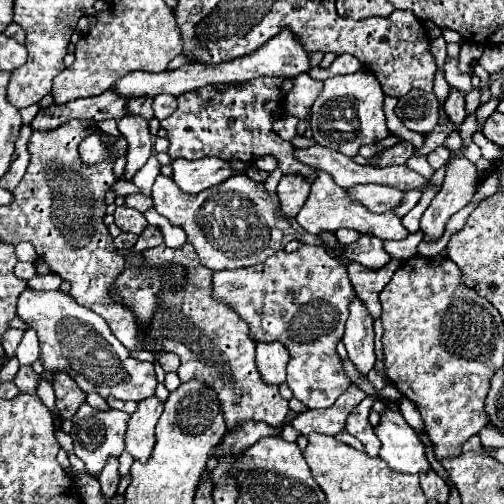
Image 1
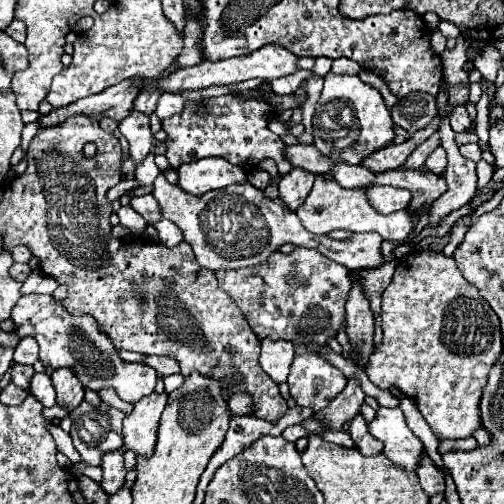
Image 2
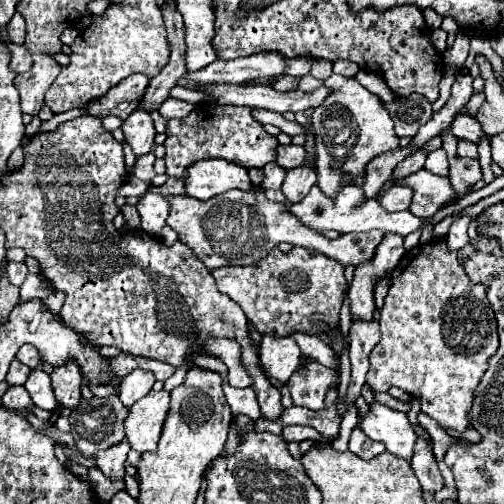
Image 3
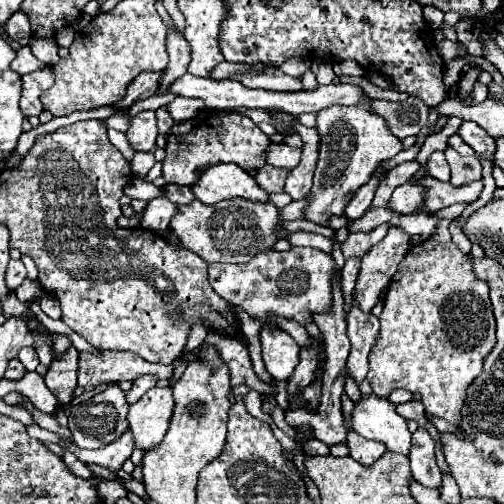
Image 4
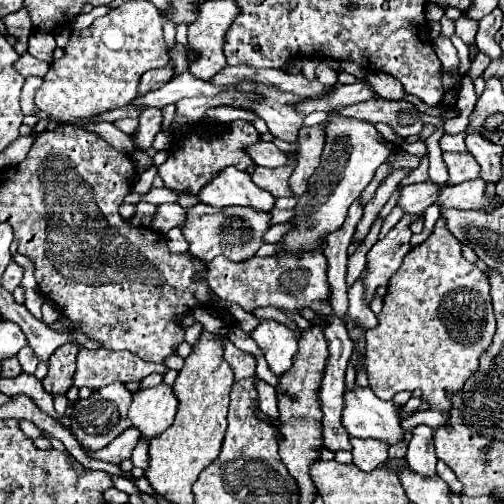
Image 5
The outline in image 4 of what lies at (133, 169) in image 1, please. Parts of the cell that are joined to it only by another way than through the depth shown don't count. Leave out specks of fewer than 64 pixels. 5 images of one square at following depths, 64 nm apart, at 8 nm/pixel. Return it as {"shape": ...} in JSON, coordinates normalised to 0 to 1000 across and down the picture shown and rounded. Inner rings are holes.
{"shape":[[[286,218],[258,234],[258,250],[250,258],[254,282],[270,302],[298,302],[310,294],[310,226],[302,218]]]}

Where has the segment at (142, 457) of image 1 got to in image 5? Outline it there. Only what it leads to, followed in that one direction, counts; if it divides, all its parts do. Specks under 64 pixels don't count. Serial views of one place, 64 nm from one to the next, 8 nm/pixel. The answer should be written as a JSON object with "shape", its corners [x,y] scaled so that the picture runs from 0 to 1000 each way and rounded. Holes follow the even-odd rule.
{"shape":[[[313,762],[306,770],[266,778],[254,829],[262,833],[262,845],[278,853],[278,869],[298,877],[302,869],[329,857],[329,849],[345,837],[349,810],[353,794],[341,770]]]}

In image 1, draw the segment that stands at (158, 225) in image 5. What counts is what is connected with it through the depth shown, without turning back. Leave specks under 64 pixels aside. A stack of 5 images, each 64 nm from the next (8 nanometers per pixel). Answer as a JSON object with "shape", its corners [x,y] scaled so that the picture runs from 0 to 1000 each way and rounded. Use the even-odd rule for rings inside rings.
{"shape":[[[274,381],[274,385],[254,385],[254,389],[246,393],[246,405],[258,409],[258,413],[270,413],[270,417],[278,417],[278,421],[286,421],[290,413],[302,409],[302,397]]]}

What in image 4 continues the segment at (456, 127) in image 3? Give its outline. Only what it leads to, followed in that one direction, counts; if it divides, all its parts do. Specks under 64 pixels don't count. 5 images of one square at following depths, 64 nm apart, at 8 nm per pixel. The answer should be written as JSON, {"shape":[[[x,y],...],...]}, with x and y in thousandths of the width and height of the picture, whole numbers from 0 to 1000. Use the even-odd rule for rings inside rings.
{"shape":[[[921,238],[917,246],[913,246],[913,254],[909,254],[909,270],[925,282],[925,286],[933,286],[940,298],[944,298],[944,306],[960,306],[964,313],[980,313],[980,274],[972,274],[944,242],[933,242],[933,238]]]}

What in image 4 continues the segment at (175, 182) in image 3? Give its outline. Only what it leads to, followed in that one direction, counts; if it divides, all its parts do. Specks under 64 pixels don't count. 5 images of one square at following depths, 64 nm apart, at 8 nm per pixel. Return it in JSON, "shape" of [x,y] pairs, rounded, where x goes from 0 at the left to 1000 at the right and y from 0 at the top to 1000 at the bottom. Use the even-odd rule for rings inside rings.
{"shape":[[[329,365],[323,371],[323,379],[329,387],[335,385],[335,397],[351,407],[377,405],[387,395],[385,385],[371,369]]]}

